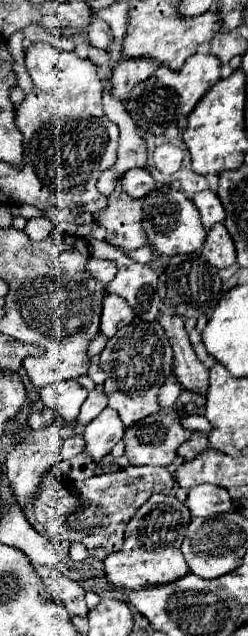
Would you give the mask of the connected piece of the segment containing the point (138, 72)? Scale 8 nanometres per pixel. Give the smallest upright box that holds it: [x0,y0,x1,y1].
[111,58,159,104]

